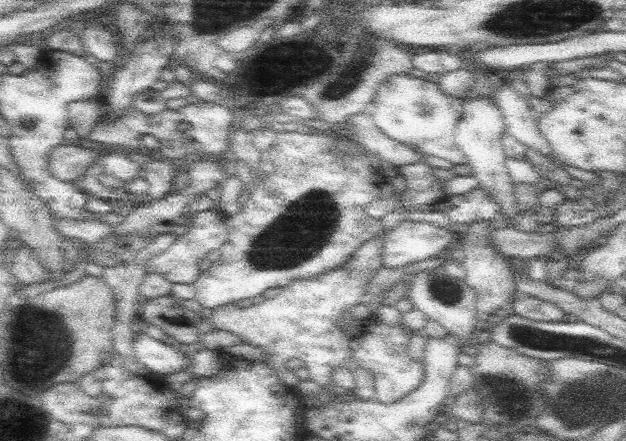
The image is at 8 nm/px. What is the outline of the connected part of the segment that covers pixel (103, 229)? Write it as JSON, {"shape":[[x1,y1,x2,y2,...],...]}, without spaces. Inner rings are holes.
{"shape":[[60,217,57,220,57,225,59,234,66,243,85,242,94,244,105,239,114,228,110,223,92,217,85,220,71,220]]}

